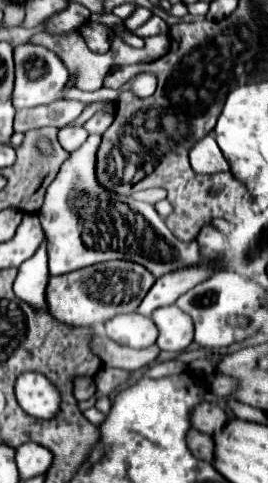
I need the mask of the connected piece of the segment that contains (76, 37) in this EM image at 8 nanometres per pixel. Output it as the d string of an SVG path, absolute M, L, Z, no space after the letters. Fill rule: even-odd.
M38 32L30 38L34 44L42 44L56 52L70 74L76 76L76 84L80 90L96 92L104 86L106 74L118 66L114 62L114 50L108 50L106 54L94 54L86 48L84 38L80 34L50 34L50 32Z

